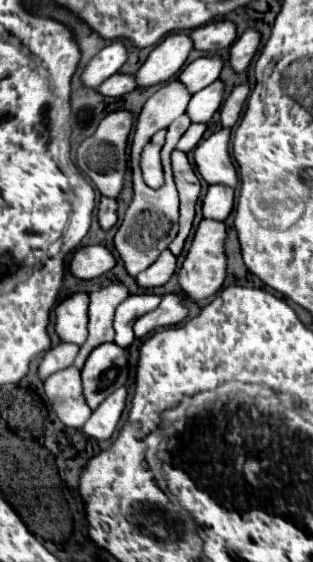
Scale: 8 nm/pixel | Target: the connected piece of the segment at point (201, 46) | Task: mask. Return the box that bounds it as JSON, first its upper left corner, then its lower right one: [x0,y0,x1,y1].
[190,20,236,52]

